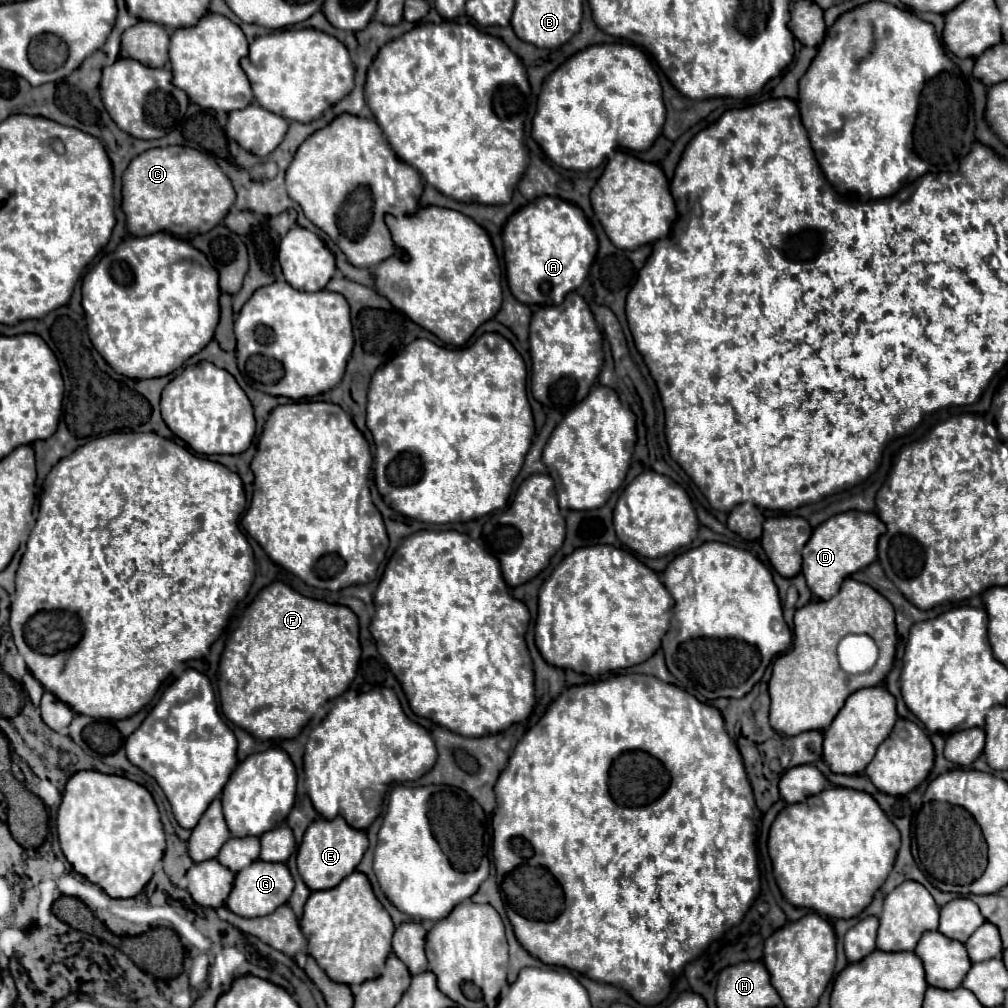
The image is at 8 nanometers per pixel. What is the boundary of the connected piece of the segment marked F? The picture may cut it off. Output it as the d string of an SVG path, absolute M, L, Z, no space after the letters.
M274 581L244 609L240 625L228 639L220 659L218 691L226 719L260 741L292 739L328 699L342 695L356 677L360 659L358 617L344 605L304 597L290 585Z

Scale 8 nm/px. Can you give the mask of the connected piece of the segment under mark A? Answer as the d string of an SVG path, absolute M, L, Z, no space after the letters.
M548 195L518 209L506 221L502 241L510 291L526 305L560 305L566 293L584 283L598 249L584 211L566 199Z

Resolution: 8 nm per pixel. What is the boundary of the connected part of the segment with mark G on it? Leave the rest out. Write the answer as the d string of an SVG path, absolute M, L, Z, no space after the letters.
M256 859L250 863L250 867L238 871L234 879L234 887L228 895L226 907L242 917L260 917L272 913L276 907L284 905L294 889L294 879L286 867L286 863L262 863L262 859Z

